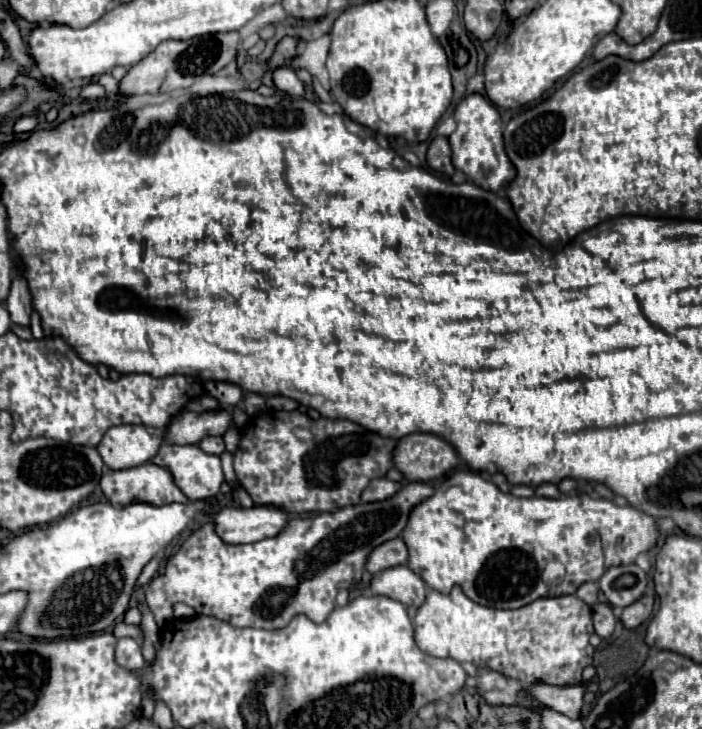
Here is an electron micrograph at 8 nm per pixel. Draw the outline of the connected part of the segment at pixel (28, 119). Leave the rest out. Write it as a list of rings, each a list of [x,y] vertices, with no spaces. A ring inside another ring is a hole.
[[[24,116],[14,124],[14,132],[32,132],[36,129],[37,123],[36,116]]]

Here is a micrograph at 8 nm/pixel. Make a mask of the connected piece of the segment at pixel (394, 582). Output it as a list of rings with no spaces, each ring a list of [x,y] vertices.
[[[402,564],[374,576],[370,590],[374,596],[388,596],[402,602],[404,606],[418,608],[430,588],[422,582],[422,578],[418,578],[408,566]]]

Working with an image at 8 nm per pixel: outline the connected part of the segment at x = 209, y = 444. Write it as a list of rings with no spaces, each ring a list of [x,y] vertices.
[[[208,436],[208,438],[204,438],[204,440],[198,444],[198,448],[200,448],[202,452],[206,452],[206,454],[220,456],[220,454],[224,452],[224,442],[222,442],[220,436]]]

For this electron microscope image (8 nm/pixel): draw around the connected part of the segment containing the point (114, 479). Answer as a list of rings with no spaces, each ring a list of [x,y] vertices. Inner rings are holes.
[[[150,462],[142,464],[142,466],[126,468],[126,470],[110,470],[110,472],[106,472],[102,476],[102,480],[100,480],[100,488],[102,488],[104,496],[108,498],[108,502],[122,504],[122,506],[130,506],[134,502],[150,502],[150,506],[166,506],[170,502],[178,502],[178,504],[188,502],[188,498],[172,482],[170,472],[166,472],[164,468],[160,468],[156,464],[150,464]]]

